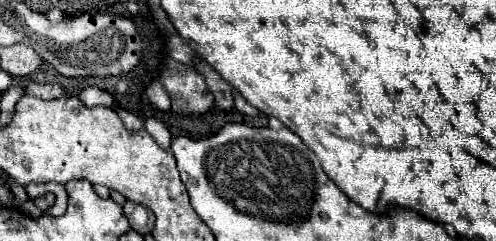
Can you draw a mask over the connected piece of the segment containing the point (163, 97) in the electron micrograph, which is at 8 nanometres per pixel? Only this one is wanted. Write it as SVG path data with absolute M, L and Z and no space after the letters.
M153 82L147 88L147 98L151 100L151 104L155 104L159 110L169 110L171 102L169 102L169 94L163 90L163 86L159 86L159 82Z

